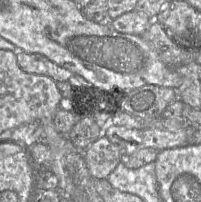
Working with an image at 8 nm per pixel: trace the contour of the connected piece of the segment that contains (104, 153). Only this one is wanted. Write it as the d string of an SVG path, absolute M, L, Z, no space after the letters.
M101 135L82 152L87 168L95 180L106 179L121 159L118 147L105 135Z

